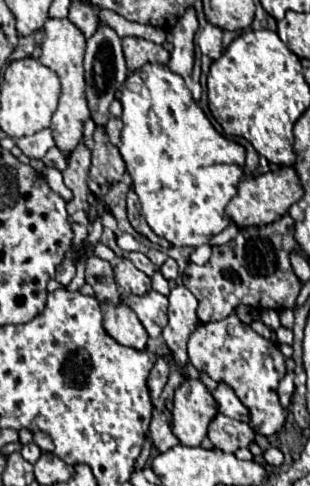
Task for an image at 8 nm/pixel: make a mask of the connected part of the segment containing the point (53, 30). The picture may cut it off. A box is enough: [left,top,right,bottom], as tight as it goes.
[39,17,89,153]

